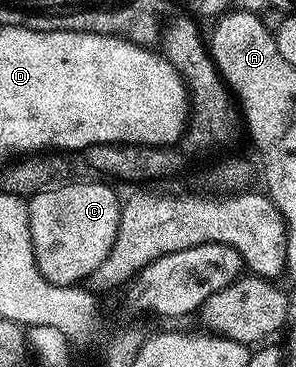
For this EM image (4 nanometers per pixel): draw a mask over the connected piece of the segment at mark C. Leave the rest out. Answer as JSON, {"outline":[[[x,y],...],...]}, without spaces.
{"outline":[[[104,180],[72,181],[40,189],[27,199],[30,240],[38,272],[50,284],[59,286],[74,286],[90,277],[94,268],[110,256],[120,223],[122,198],[116,195],[115,185]]]}

